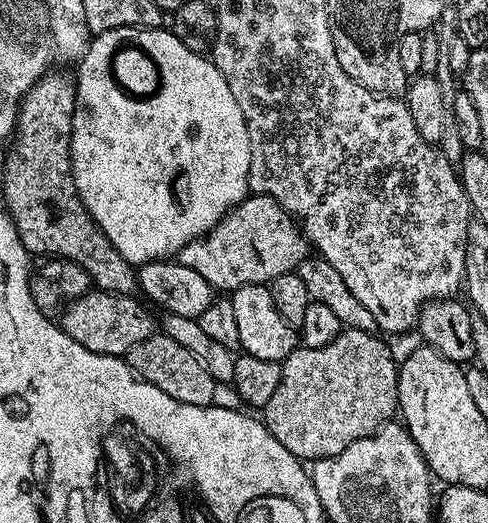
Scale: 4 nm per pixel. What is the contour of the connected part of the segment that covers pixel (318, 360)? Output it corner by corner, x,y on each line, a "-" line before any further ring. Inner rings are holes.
348,327
340,331
339,336
333,341
329,341
329,345
321,345
321,349
309,349
302,345
296,346
294,351
289,353
289,357
283,360
283,376
281,377
281,385
278,386
277,393
273,393
266,405
261,408
261,419
265,424
267,431
273,437
277,437
280,447
289,449
289,453
293,453
295,458
300,461
314,461
316,459
328,459
337,453
341,453
349,445
353,445
353,441
361,441
365,437
369,437
379,427
392,422
396,418
399,410
399,398
397,397
397,381
399,380
399,368
397,359
391,356
391,351
378,339
378,334
362,331
356,327

